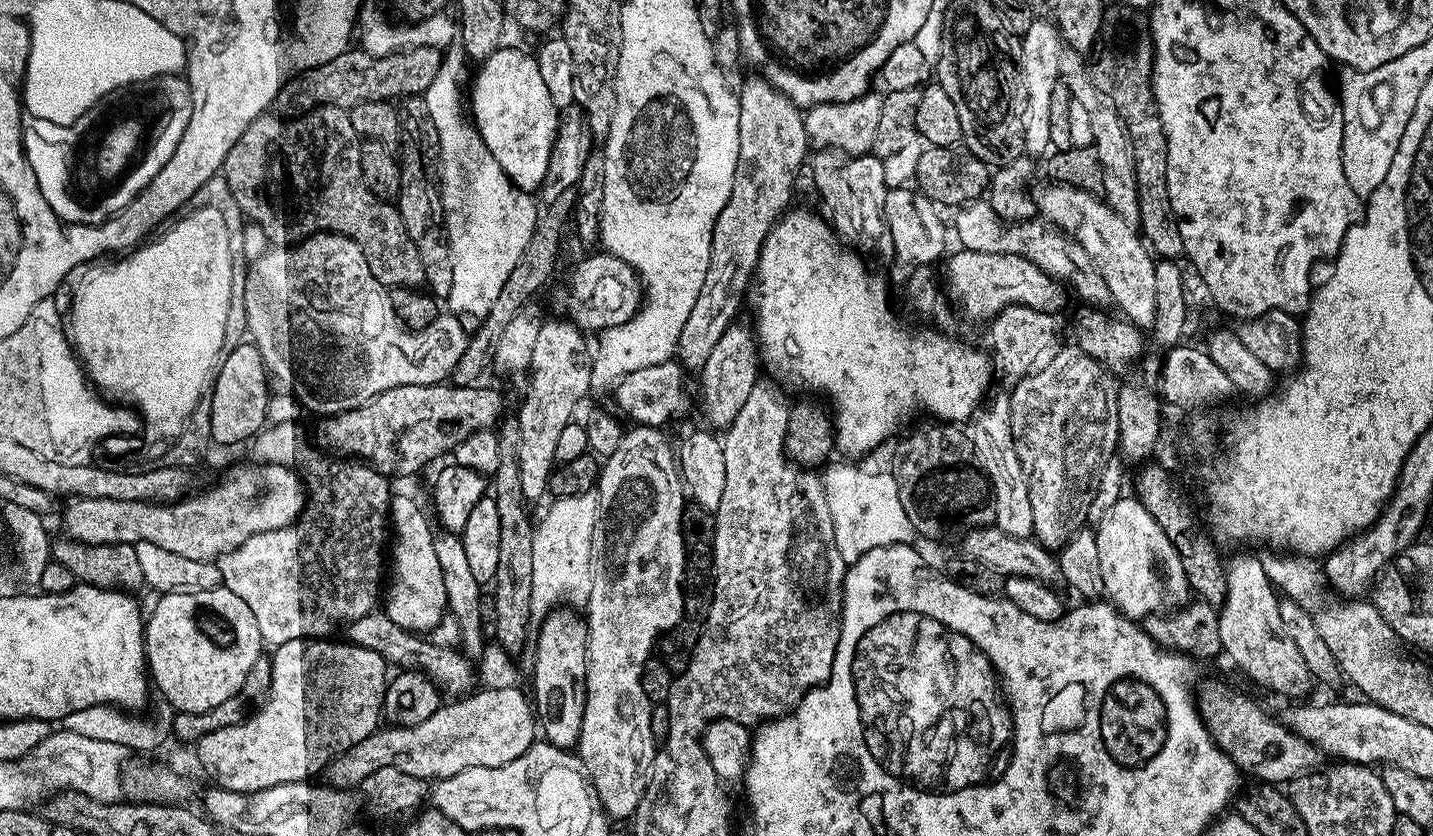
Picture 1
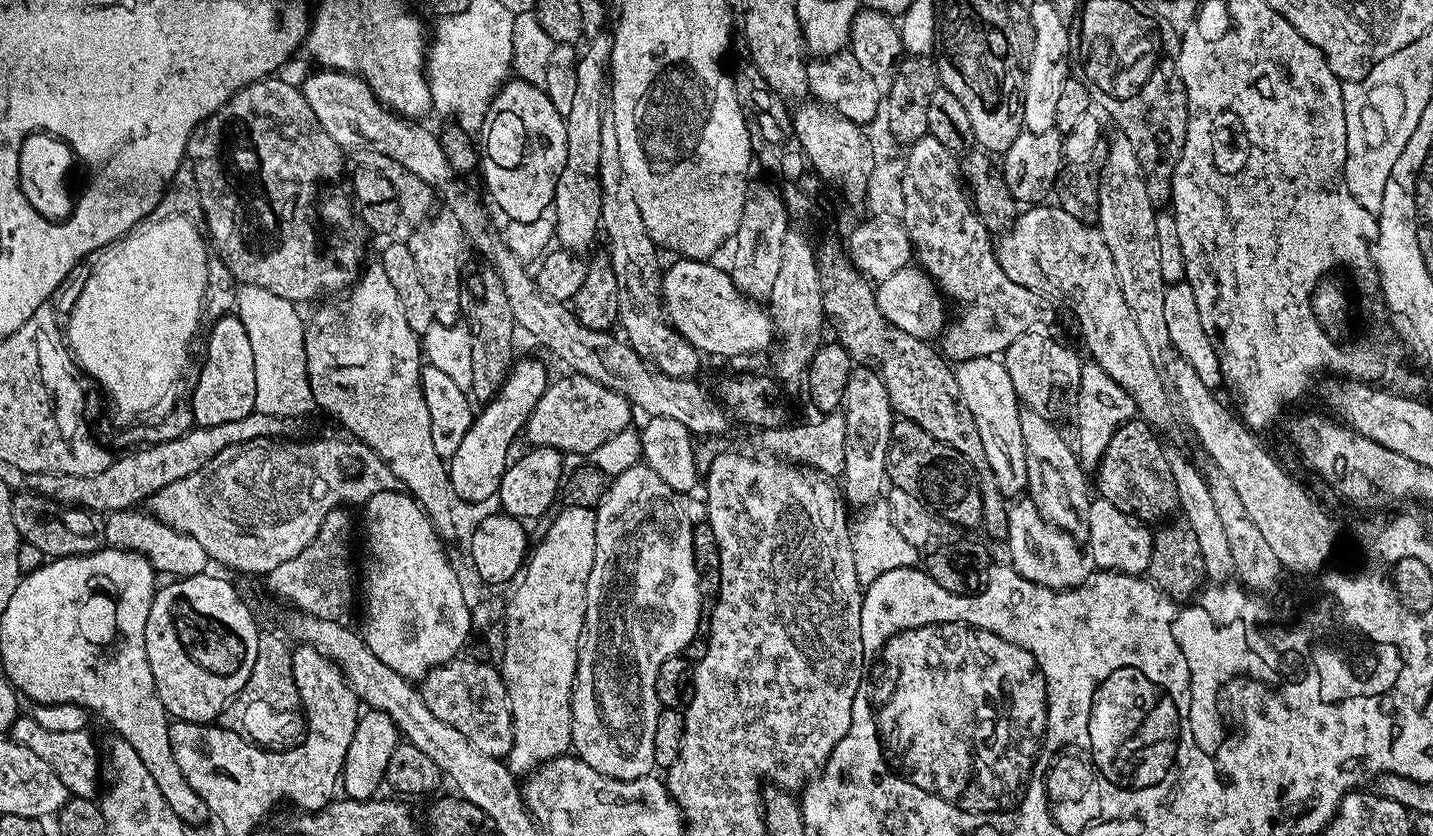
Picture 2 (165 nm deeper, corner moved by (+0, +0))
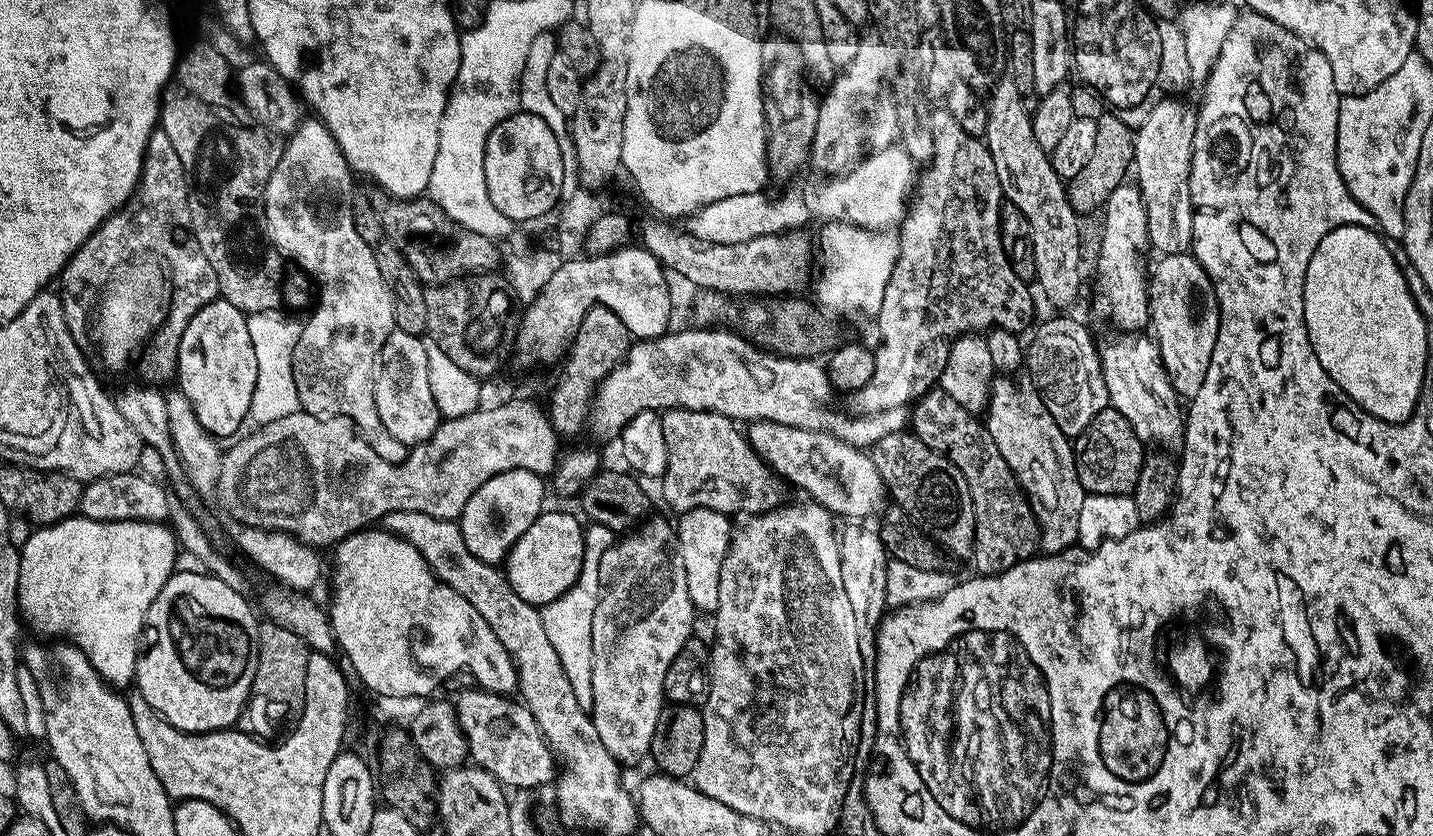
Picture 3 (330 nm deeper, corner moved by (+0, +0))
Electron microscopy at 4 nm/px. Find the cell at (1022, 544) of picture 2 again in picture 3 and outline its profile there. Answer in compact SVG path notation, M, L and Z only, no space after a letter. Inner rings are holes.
M1008 374L993 379L986 405L986 427L990 438L994 438L994 446L1002 450L1006 466L1016 475L1020 489L1028 495L1040 527L1039 551L1044 554L1064 552L1078 541L1078 514L1086 495L1078 478L1074 444L1058 430L1058 422L1050 410L1046 410L1031 379L1014 379L1018 378Z

